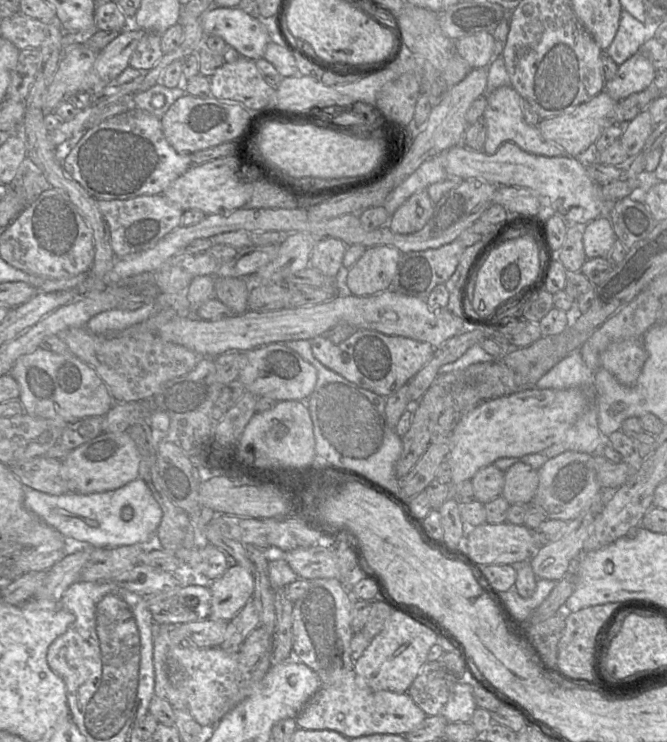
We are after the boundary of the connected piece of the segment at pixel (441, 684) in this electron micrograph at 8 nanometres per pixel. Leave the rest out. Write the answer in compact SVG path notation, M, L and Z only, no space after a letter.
M439 661L426 662L408 689L408 694L427 716L439 715L456 681Z

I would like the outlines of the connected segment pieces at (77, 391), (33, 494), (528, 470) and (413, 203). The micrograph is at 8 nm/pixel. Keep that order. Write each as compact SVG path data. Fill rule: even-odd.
M39 347L20 357L10 374L19 385L24 412L33 417L72 424L87 417L103 417L115 403L96 371L73 354L58 355Z
M139 478L118 489L92 494L67 493L54 496L27 486L23 489L25 508L76 545L94 548L147 545L157 534L162 519L158 502L146 482ZM126 506L133 509L133 517L129 521L124 521L121 516Z
M518 461L505 471L502 496L510 505L530 503L536 494L538 484L538 470Z
M426 190L413 194L393 214L390 229L399 234L421 230L431 218L434 205Z

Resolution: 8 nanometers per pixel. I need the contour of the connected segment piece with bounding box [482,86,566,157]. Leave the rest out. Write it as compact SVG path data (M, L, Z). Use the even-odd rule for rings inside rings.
M501 86L485 95L487 103L482 117L487 124L486 141L483 147L486 154L495 154L503 143L512 142L523 151L534 155L547 157L566 155L562 148L541 136L538 126L526 123L522 112L522 97L512 86Z

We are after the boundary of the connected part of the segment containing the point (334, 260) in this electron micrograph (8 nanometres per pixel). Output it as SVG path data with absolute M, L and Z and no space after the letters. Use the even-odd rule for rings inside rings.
M335 237L321 238L310 255L310 266L323 274L336 277L342 264L347 245Z

